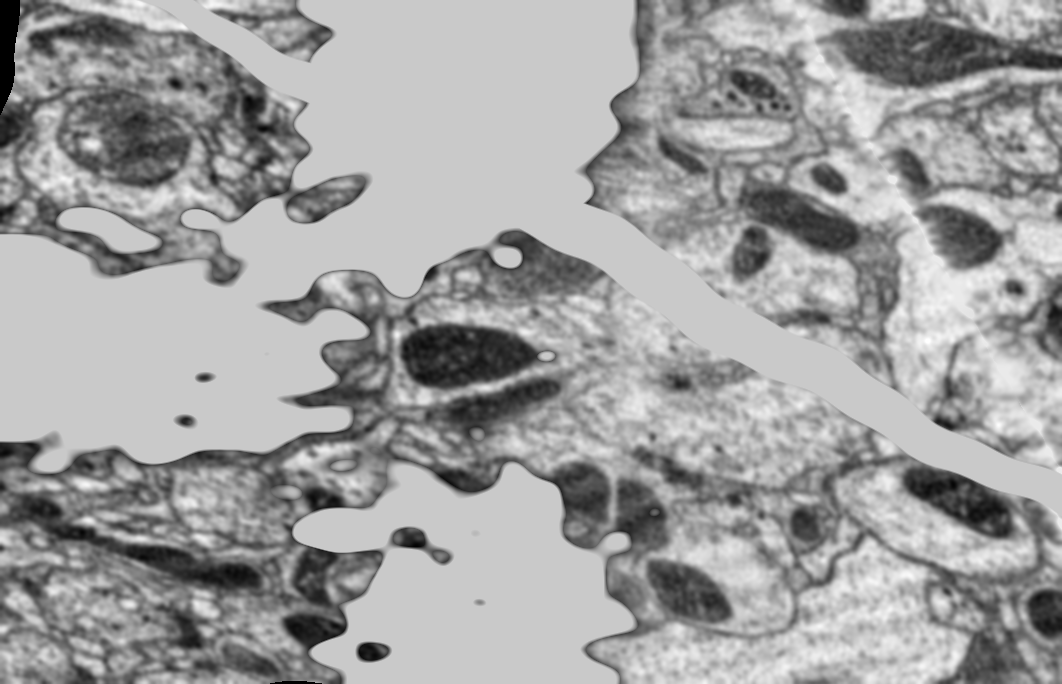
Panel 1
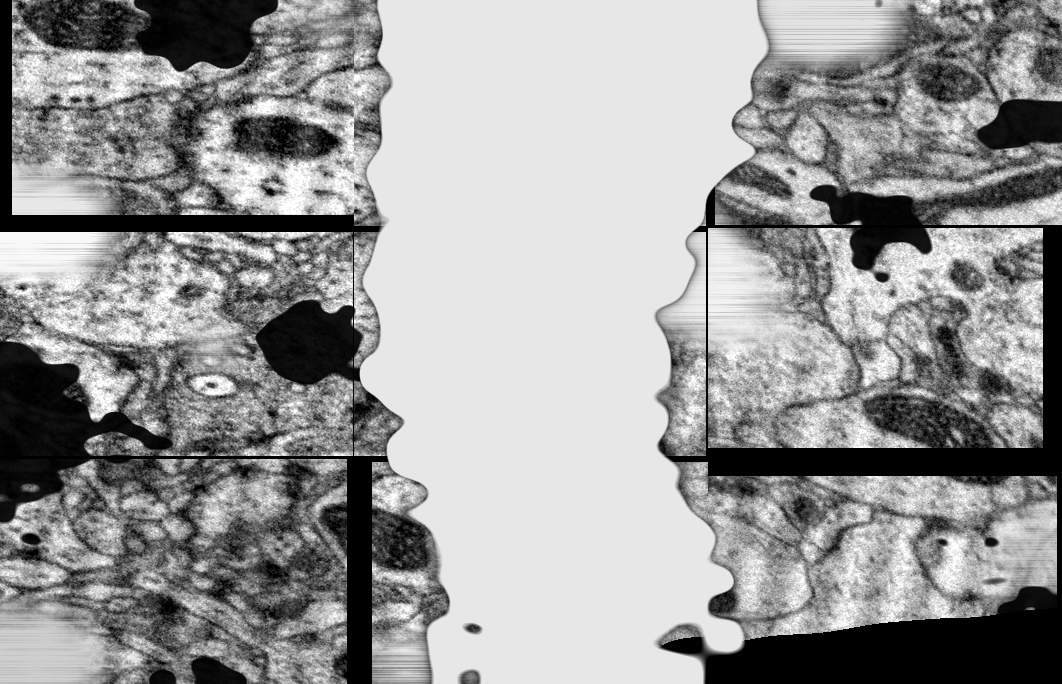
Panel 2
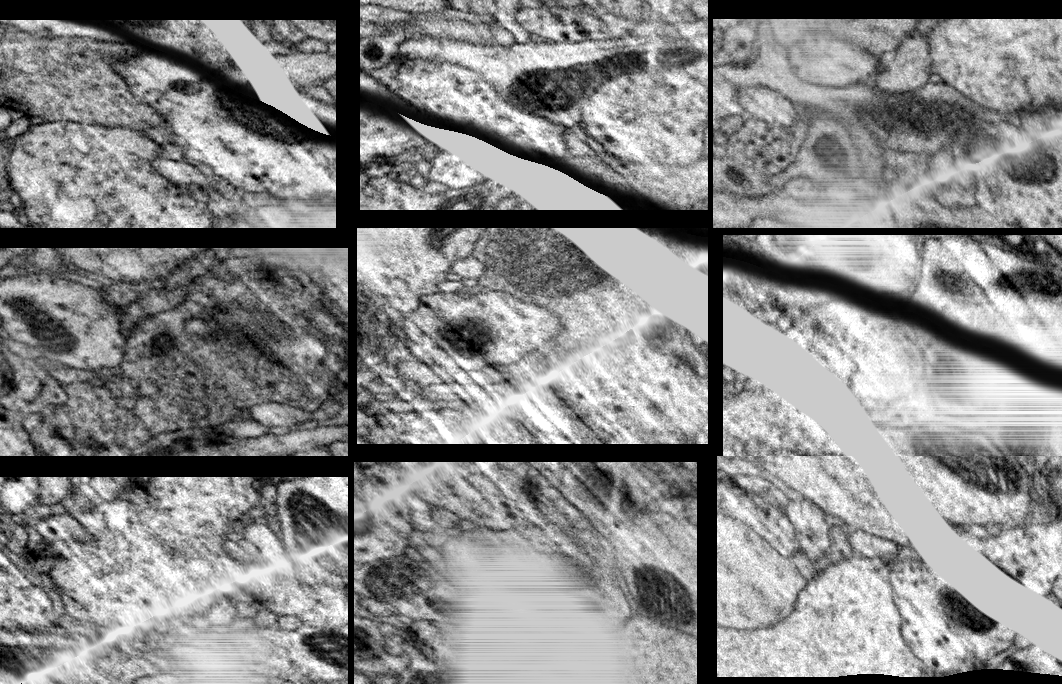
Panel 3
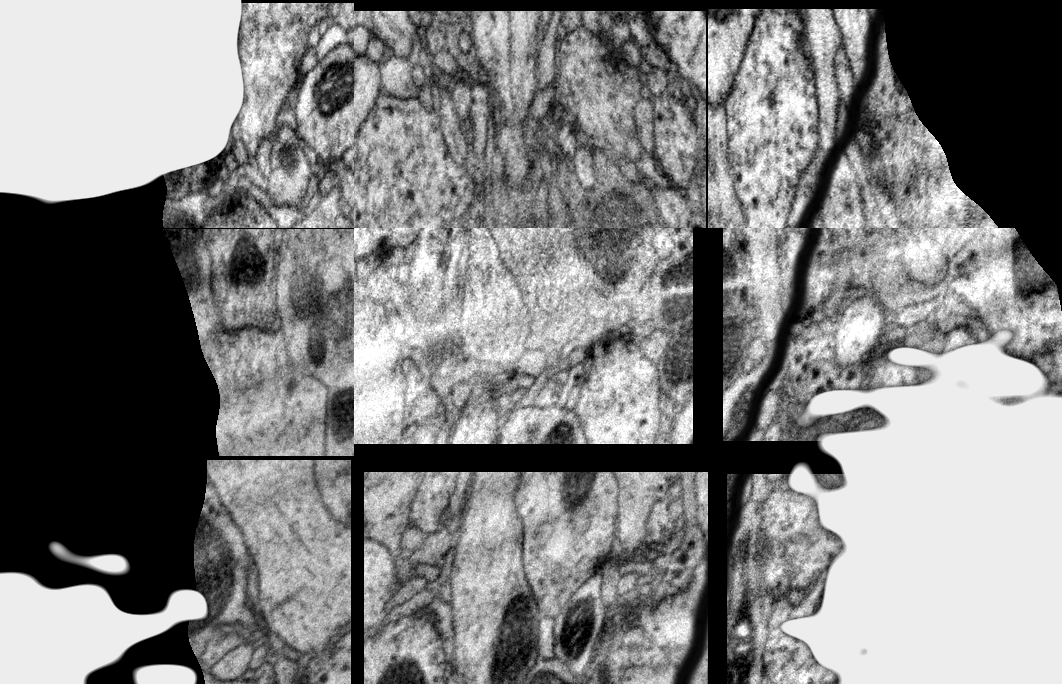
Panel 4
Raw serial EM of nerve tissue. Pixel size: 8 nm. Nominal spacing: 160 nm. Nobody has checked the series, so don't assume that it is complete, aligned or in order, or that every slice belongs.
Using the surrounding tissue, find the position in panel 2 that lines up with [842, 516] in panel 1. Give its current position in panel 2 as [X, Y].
[847, 489]

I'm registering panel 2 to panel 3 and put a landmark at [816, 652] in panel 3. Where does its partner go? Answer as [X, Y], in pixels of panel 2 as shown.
[833, 624]

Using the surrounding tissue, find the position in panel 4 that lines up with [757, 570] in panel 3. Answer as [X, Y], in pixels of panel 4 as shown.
[384, 506]

